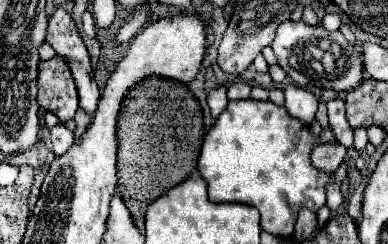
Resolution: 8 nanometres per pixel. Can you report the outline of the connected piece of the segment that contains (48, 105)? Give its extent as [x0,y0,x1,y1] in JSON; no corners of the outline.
[37,56,79,122]

